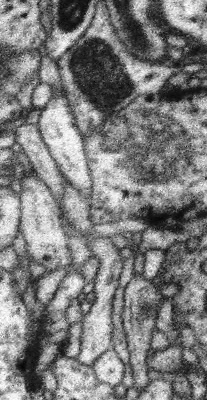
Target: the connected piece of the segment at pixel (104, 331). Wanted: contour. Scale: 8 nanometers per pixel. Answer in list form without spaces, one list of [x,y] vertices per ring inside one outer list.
[[[95,237],[88,242],[88,245],[90,250],[93,250],[93,257],[101,261],[101,268],[94,280],[94,299],[88,313],[83,315],[79,353],[75,359],[93,367],[100,356],[113,348],[113,298],[115,298],[117,288],[119,288],[119,276],[123,270],[124,260],[121,256],[121,250],[113,244],[111,237]]]

